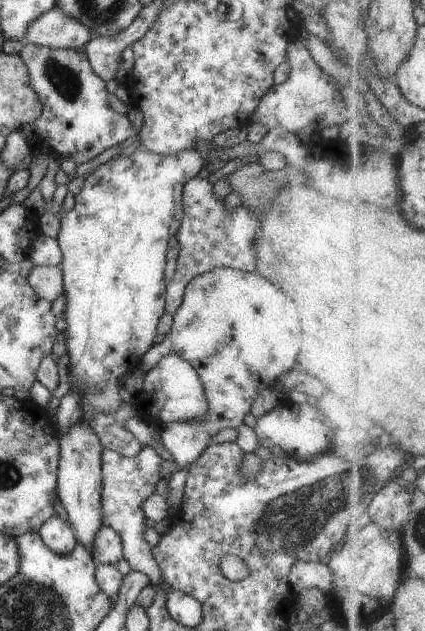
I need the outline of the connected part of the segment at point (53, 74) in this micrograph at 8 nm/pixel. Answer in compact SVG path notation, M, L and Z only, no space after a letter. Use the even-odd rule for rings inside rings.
M23 43L22 47L23 45L24 48L18 54L28 70L28 84L41 104L40 116L34 122L19 128L31 152L45 150L56 154L58 160L70 158L77 165L137 134L139 130L130 124L126 115L119 115L110 108L105 82L94 74L84 50L52 49L48 46L36 46L34 43Z

